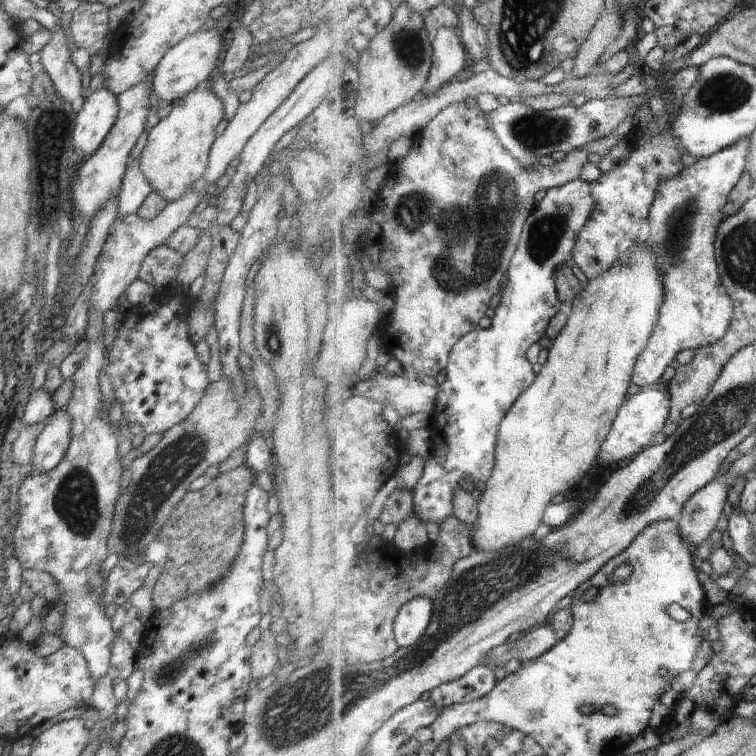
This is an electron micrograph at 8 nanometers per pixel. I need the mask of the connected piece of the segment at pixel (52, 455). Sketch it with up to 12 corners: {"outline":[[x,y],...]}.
{"outline":[[67,409],[46,418],[32,449],[32,468],[50,472],[71,441]]}

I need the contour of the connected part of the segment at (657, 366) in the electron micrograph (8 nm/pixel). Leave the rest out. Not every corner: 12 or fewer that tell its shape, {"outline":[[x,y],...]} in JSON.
{"outline":[[752,137],[658,186],[649,237],[665,290],[634,384],[715,345],[735,304],[717,238]]}

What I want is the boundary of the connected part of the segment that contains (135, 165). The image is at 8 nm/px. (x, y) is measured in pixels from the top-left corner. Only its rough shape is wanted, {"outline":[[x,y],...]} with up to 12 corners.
{"outline":[[127,166],[118,196],[117,218],[137,214],[152,192],[140,170]]}

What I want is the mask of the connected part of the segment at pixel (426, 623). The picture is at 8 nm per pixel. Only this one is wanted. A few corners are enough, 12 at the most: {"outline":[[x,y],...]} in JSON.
{"outline":[[416,597],[398,615],[401,648],[424,638],[435,601]]}

